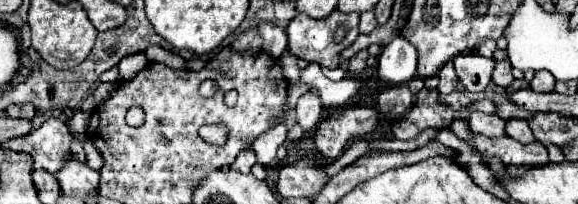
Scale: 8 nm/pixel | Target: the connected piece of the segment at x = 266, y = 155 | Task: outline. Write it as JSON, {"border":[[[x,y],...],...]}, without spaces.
{"border":[[[282,123],[282,125],[270,127],[266,133],[262,133],[262,135],[254,141],[254,147],[252,147],[252,149],[254,149],[260,165],[268,167],[268,165],[276,159],[276,151],[278,151],[278,147],[284,143],[286,133],[288,133],[288,127]]]}

